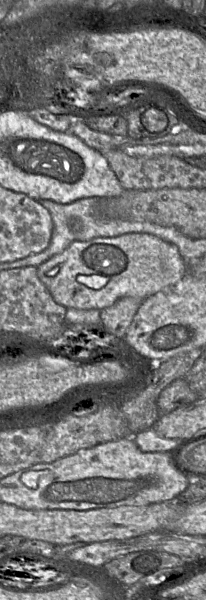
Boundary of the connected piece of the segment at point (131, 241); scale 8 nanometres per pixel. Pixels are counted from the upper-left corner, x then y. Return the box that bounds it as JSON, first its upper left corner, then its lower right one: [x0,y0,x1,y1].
[37,233,188,310]

